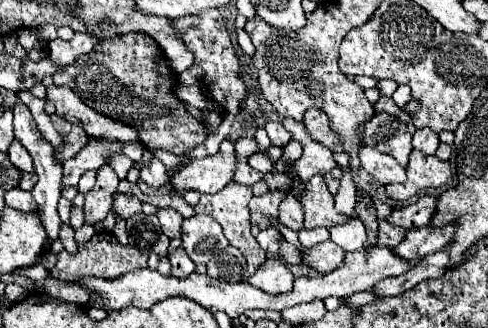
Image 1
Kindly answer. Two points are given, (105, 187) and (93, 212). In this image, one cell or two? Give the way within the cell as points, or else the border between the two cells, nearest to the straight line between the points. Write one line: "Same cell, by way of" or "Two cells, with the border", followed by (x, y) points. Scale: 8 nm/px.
Same cell, by way of (102, 205)

